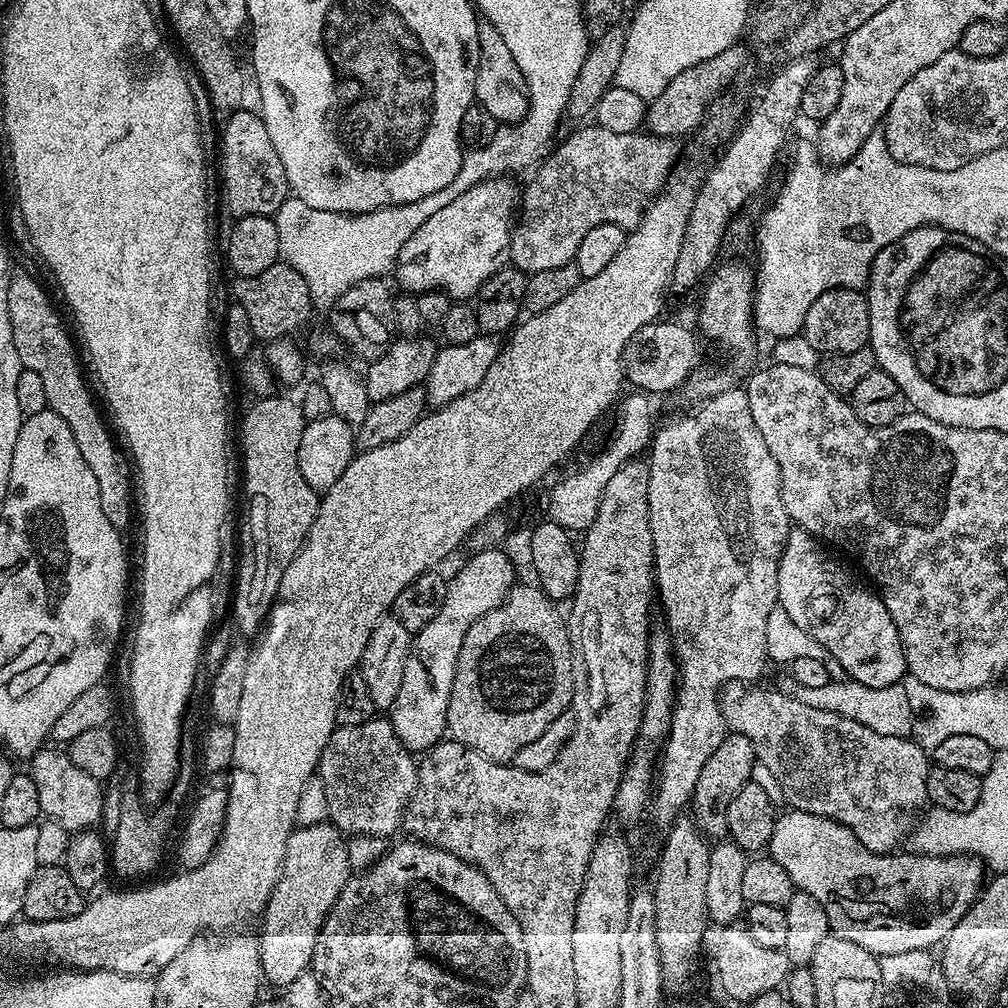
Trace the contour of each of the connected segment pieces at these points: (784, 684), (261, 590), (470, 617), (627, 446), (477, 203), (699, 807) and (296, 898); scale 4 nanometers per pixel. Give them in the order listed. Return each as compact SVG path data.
M784 674L777 680L775 687L777 691L805 702L808 706L814 706L815 709L830 710L831 713L837 713L839 716L848 717L864 726L869 726L876 734L883 734L886 737L909 737L912 733L913 710L910 709L910 702L907 701L903 683L886 687L870 687L854 679L845 678L829 681L825 686L813 689L800 686L791 674Z
M278 395L257 399L257 404L245 414L244 429L240 432L240 440L244 443L244 496L247 508L246 521L240 532L241 550L232 598L232 616L236 619L235 631L241 637L255 637L263 629L272 605L279 597L282 574L300 552L308 527L320 509L321 497L306 486L306 478L302 478L302 470L298 470L298 442L302 442L302 430L306 423L304 415L295 399L287 400Z
M490 546L486 549L473 551L473 556L456 572L456 577L448 580L446 598L442 598L442 606L426 626L422 626L420 632L411 637L408 645L408 657L406 658L406 671L402 674L402 686L398 690L398 698L394 698L390 709L390 719L394 726L394 732L398 738L408 747L413 754L423 754L445 739L448 727L448 707L450 706L450 690L454 686L454 674L458 654L462 650L462 642L466 638L466 630L482 618L490 610L494 610L506 597L508 592L517 583L516 568L512 560L501 549Z
M639 390L629 391L629 396L625 395L619 401L616 412L616 425L612 428L612 437L604 444L604 449L597 454L593 460L585 462L581 468L576 468L573 472L568 472L552 489L548 492L548 512L546 512L547 519L553 520L558 526L562 526L570 534L583 534L588 531L588 528L594 522L594 518L598 514L598 502L602 490L606 490L606 486L610 483L610 478L614 478L614 474L618 471L618 466L622 466L628 460L639 457L640 452L649 447L654 435L654 423L652 424L652 404L647 395Z
M493 178L484 181L481 184L474 185L470 190L466 190L462 194L458 194L458 198L454 198L454 202L450 202L450 206L442 206L442 210L438 210L438 214L433 214L429 220L422 222L422 226L418 226L418 230L414 230L414 234L410 234L410 238L406 238L406 246L402 246L402 250L398 254L394 265L394 277L401 284L403 291L408 294L419 294L422 292L441 291L448 293L453 301L464 302L469 298L475 297L480 291L480 287L492 277L495 272L502 270L509 263L508 241L512 235L514 227L514 213L518 208L518 188L511 184L511 179L508 178Z
M729 731L718 745L718 750L710 754L706 766L702 766L702 775L698 778L698 786L694 786L694 794L690 803L690 812L694 817L701 832L708 838L724 838L728 836L728 823L726 822L726 810L734 798L734 794L750 783L752 768L757 764L754 754L754 746L750 738L742 734Z
M306 824L297 827L286 842L284 865L280 867L280 877L274 886L272 896L262 913L264 925L258 931L260 941L260 971L263 979L272 984L287 986L303 972L309 971L314 954L314 942L318 942L318 934L324 925L324 919L334 906L342 886L346 886L350 875L348 861L349 841L345 833L335 824Z

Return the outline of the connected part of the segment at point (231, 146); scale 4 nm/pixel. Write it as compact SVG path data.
M241 110L232 113L223 121L218 136L218 157L220 156L220 180L224 183L224 204L233 212L233 217L270 216L275 217L282 202L290 195L286 170L282 170L282 158L270 142L266 122L259 111Z

